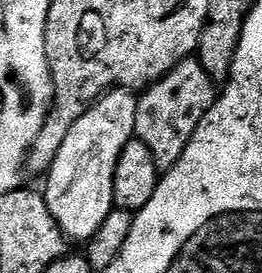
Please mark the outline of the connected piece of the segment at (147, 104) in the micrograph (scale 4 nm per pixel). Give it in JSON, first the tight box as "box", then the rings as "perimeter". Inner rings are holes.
{"box":[135,57,216,171],"perimeter":[[[193,57],[177,64],[170,73],[152,84],[138,98],[135,135],[153,153],[156,167],[161,171],[168,171],[180,159],[197,125],[216,98],[216,84],[200,62]]]}

